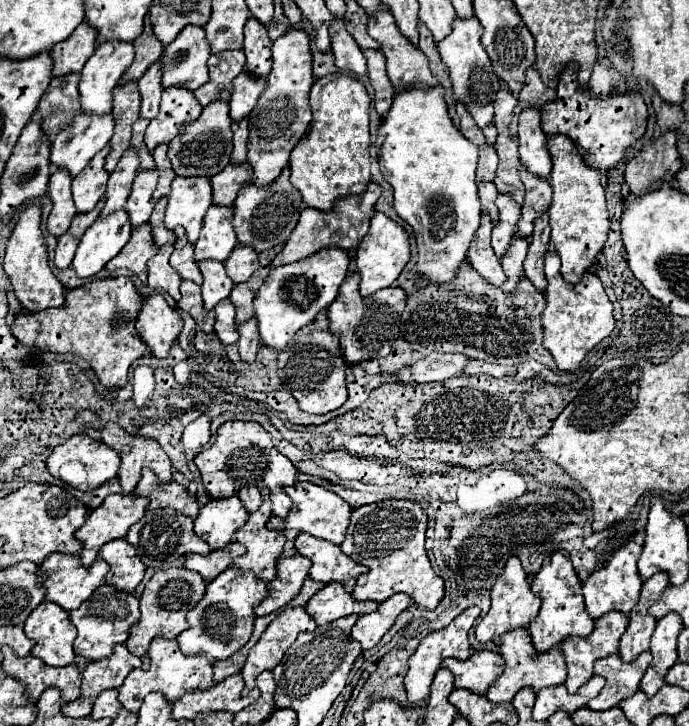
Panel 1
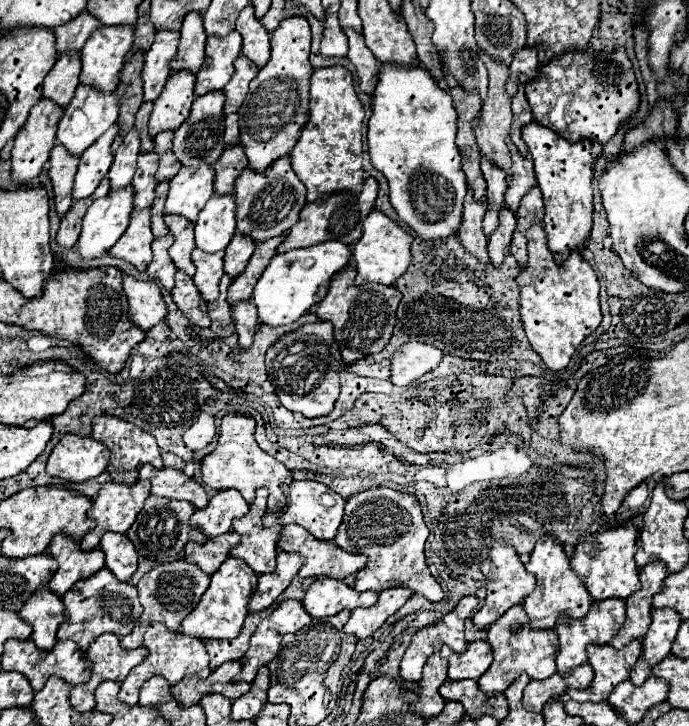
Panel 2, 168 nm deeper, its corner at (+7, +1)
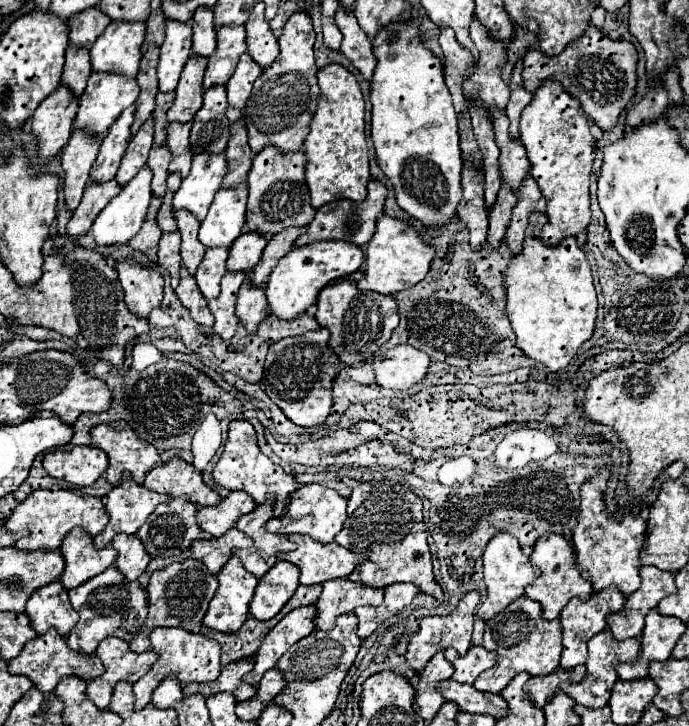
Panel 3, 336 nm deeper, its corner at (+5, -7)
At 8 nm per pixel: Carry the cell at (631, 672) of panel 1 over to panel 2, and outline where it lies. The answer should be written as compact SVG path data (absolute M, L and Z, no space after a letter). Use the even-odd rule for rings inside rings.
M638 640L630 642L622 650L614 650L610 644L606 646L588 646L588 664L594 670L594 682L586 692L568 692L576 702L604 702L608 700L614 686L628 680L632 666L640 658L642 644Z

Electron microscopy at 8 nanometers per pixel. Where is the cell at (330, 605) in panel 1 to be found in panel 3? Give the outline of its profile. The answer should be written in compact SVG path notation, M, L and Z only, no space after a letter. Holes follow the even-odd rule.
M336 578L322 584L322 594L316 602L318 630L332 630L334 620L344 612L354 612L358 606L378 606L382 602L382 590L352 582L348 578Z

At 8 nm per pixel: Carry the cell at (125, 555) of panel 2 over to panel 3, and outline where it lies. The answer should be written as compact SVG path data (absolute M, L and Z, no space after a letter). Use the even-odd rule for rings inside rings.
M118 534L112 540L112 546L118 550L116 566L128 580L136 580L148 566L150 556L146 554L142 542L134 534Z

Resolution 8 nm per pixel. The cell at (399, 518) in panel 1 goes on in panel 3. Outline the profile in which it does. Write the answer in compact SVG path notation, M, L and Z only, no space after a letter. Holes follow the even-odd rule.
M342 478L350 486L348 520L338 532L336 542L364 556L360 564L360 580L372 588L386 588L394 582L412 582L424 594L442 600L442 588L432 574L426 528L422 522L422 500L404 484L398 482L356 482Z

